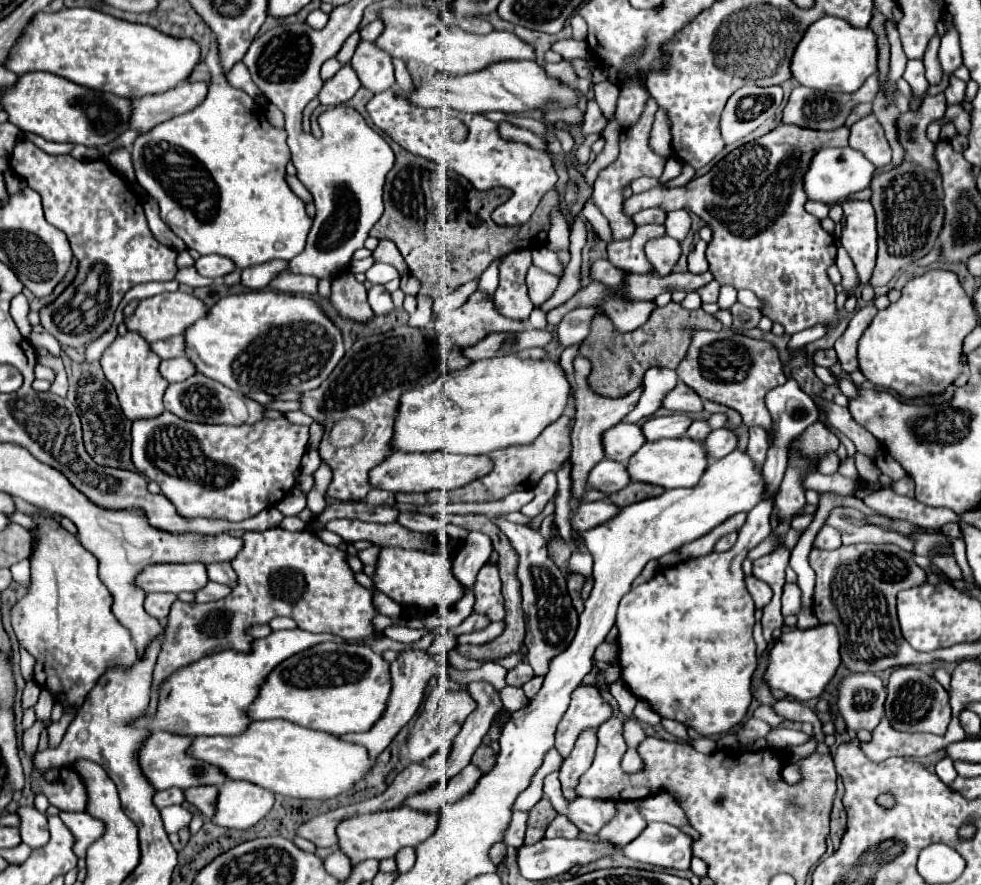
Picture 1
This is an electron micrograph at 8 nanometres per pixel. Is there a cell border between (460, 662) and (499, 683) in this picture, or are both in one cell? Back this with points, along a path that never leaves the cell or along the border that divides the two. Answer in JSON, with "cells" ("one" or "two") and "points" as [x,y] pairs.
{"cells":"two","points":[[460,672],[467,671],[470,669],[478,669],[480,667]]}

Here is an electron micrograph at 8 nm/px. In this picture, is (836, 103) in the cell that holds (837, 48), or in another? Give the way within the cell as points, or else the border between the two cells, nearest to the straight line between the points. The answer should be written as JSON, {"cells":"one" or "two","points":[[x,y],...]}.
{"cells":"two","points":[[800,85],[820,91],[851,93],[855,90],[858,90],[865,83],[865,80],[869,78],[869,76],[878,73]]}

